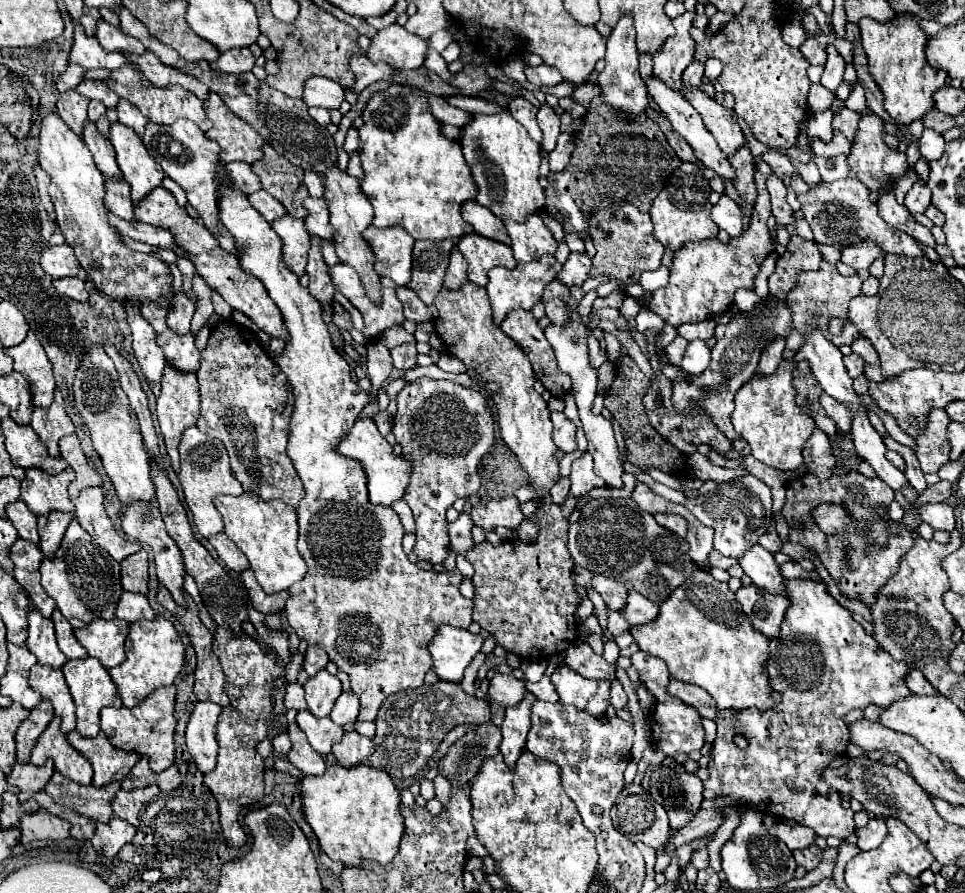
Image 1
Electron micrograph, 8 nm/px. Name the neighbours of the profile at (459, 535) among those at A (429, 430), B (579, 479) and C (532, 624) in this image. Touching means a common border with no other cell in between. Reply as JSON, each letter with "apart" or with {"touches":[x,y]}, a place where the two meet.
{"A":{"touches":[448,536]},"B":"apart","C":{"touches":[469,549]}}

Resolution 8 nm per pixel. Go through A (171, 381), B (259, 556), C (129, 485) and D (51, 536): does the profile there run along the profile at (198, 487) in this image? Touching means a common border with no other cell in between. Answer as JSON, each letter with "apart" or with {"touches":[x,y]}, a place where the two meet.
{"A":{"touches":[179,444]},"B":{"touches":[219,511]},"C":"apart","D":"apart"}

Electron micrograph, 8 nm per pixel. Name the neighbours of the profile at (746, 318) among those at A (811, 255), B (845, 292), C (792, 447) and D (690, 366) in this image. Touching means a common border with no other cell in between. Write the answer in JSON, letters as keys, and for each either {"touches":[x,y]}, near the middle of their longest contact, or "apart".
{"A":{"touches":[776,299]},"B":{"touches":[791,313]},"C":{"touches":[734,406]},"D":{"touches":[704,369]}}

